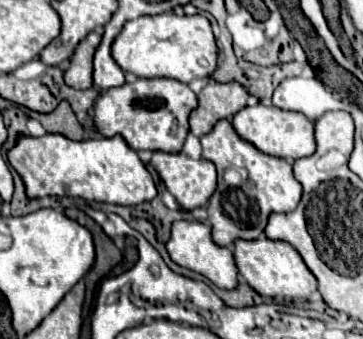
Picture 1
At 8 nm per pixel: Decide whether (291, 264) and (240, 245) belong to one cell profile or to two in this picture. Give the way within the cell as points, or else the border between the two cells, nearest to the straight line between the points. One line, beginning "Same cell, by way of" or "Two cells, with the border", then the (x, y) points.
Same cell, by way of (266, 254)

